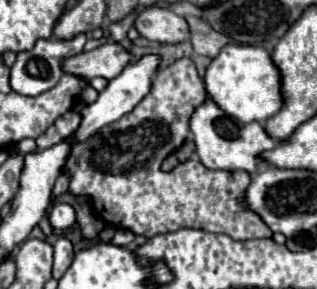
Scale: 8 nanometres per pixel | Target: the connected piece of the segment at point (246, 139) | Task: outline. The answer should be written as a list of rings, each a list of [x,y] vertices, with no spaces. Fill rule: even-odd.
[[[206,98],[206,102],[202,102],[202,106],[198,106],[190,116],[190,132],[194,134],[196,154],[200,156],[200,162],[210,170],[246,170],[252,174],[260,162],[260,152],[272,150],[276,146],[276,140],[266,134],[260,122],[242,124],[240,120],[230,118],[226,112],[222,112],[222,108],[210,98]]]

